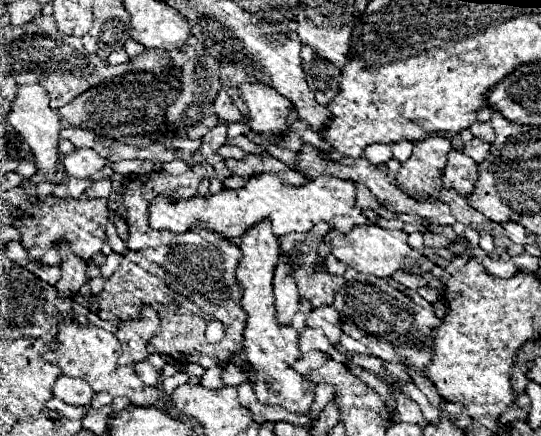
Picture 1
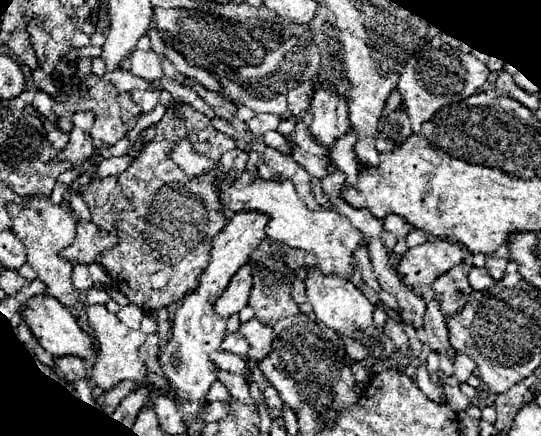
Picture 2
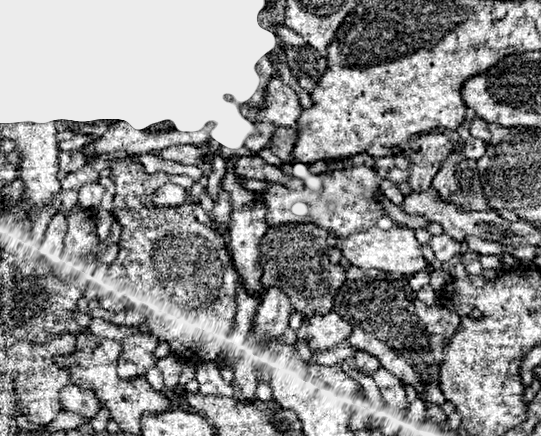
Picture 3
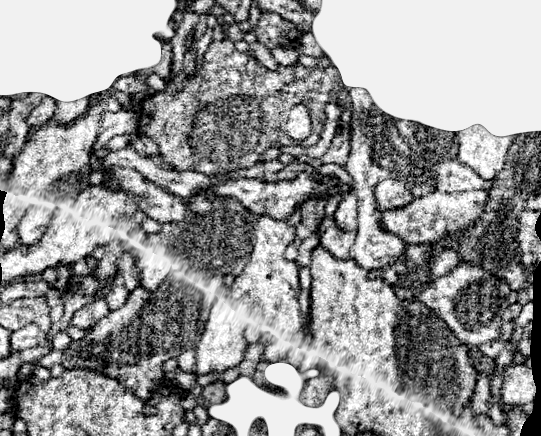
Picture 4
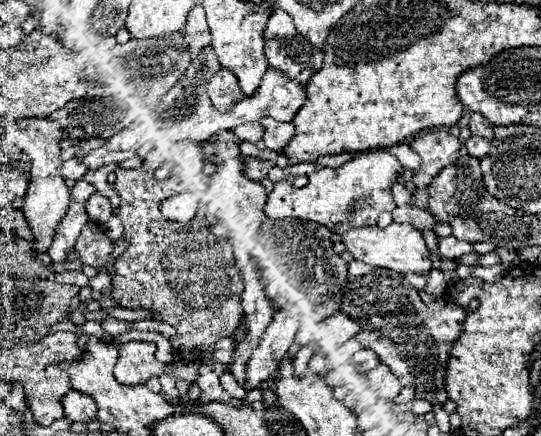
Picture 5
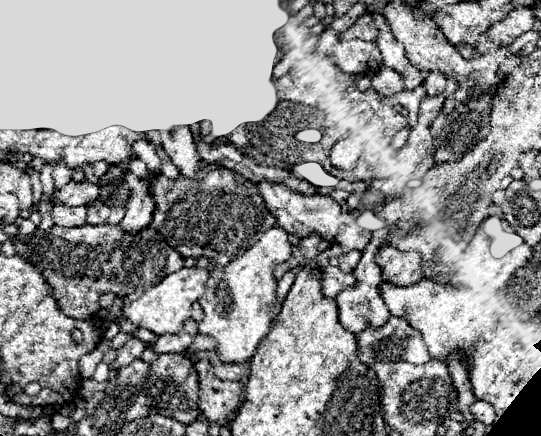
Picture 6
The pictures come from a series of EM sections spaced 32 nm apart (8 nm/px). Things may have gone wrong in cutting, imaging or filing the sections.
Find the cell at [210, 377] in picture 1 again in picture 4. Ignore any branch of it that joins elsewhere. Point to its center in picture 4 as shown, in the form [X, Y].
[113, 125]

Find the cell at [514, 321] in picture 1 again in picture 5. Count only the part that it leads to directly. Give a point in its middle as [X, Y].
[487, 376]

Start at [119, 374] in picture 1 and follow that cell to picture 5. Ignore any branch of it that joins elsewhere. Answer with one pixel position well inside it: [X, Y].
[133, 410]

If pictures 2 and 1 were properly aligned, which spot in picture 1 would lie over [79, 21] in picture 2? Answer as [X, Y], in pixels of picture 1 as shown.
[1, 164]

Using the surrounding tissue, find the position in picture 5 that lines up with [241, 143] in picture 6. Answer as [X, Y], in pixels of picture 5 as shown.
[233, 299]

